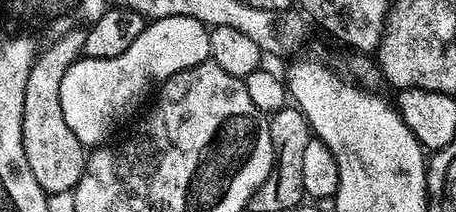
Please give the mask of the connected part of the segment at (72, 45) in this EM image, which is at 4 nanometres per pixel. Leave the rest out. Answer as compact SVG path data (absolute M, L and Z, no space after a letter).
M73 28L55 39L44 51L36 55L25 80L22 104L22 147L26 163L47 195L72 191L83 175L86 162L85 147L73 136L61 113L60 88L65 72L76 59L82 57L86 31Z

